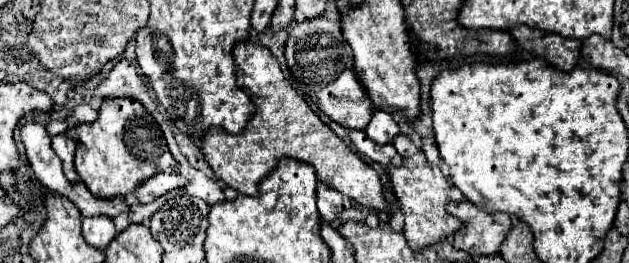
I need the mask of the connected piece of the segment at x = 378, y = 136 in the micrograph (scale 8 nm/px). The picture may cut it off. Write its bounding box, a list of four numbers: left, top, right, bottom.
[365,108,399,144]

